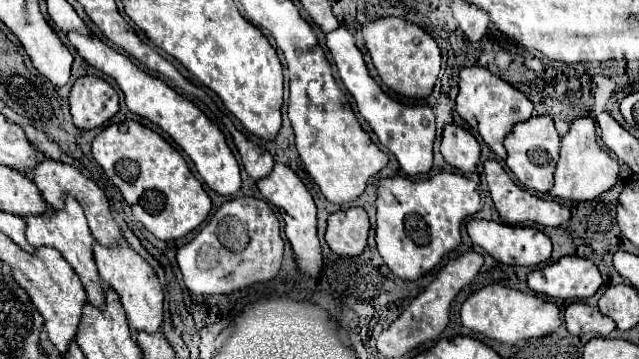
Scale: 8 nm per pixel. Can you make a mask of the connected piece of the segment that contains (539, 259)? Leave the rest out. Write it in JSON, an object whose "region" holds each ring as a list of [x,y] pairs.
{"region":[[[469,221],[467,233],[475,245],[485,249],[493,259],[505,263],[505,265],[539,265],[545,263],[551,257],[551,241],[545,233],[533,227],[521,227],[521,225],[507,225],[507,223],[495,223],[495,221]]]}

